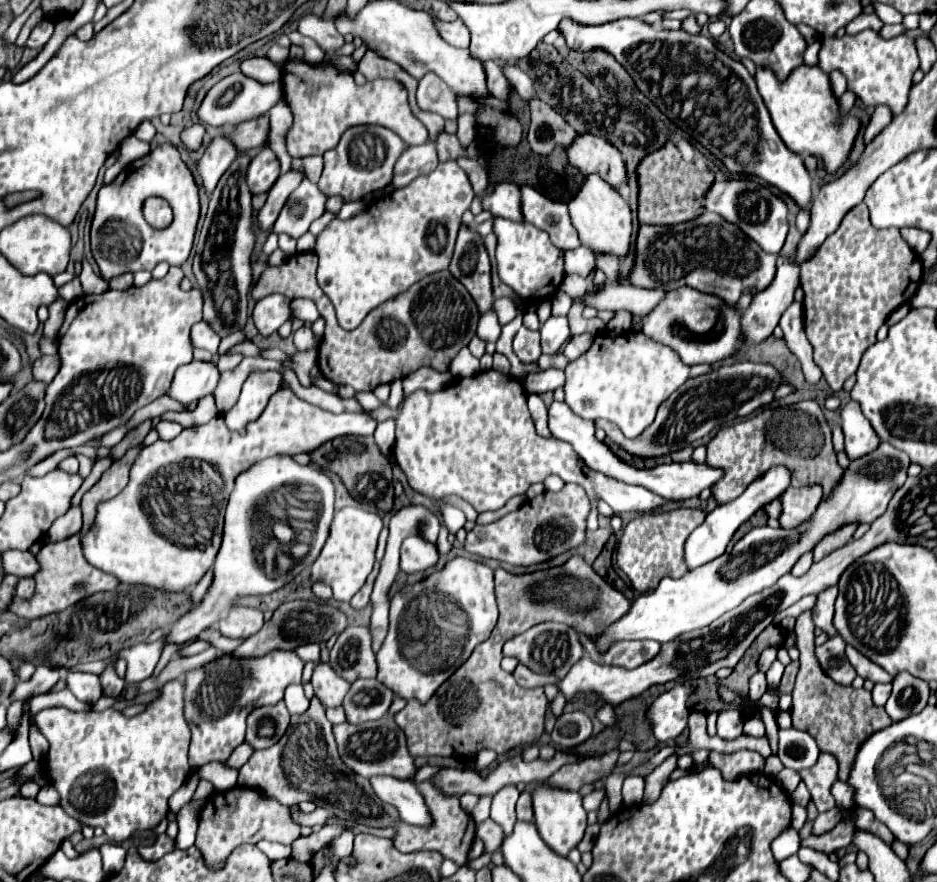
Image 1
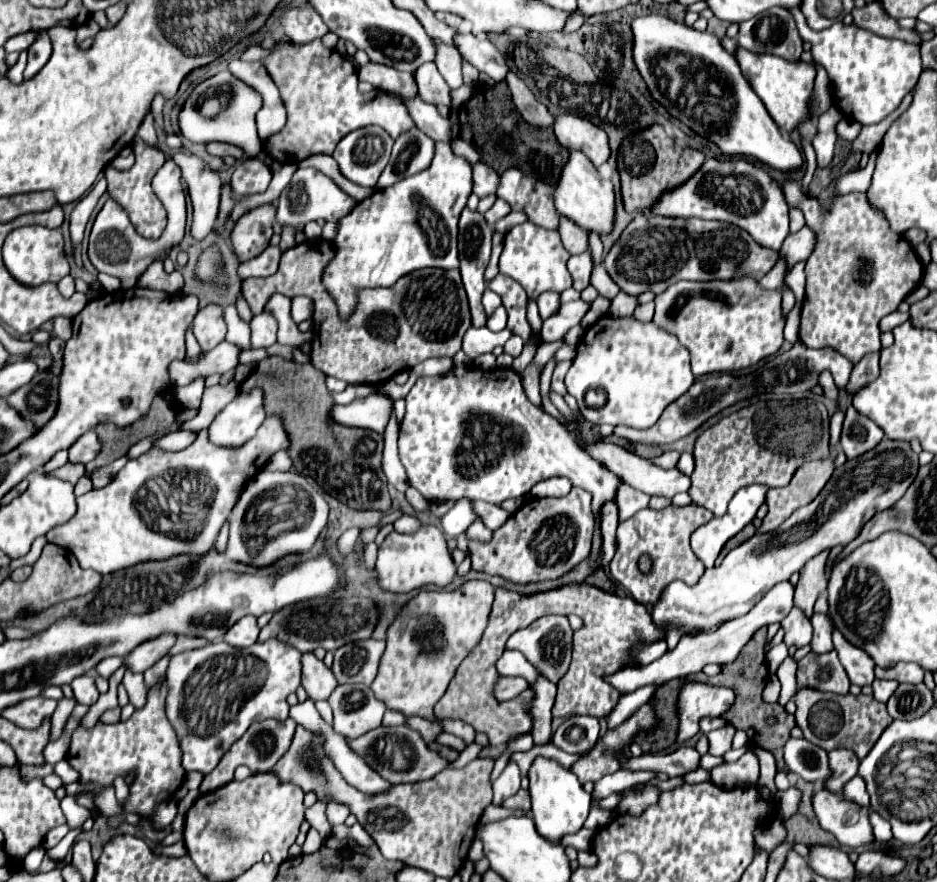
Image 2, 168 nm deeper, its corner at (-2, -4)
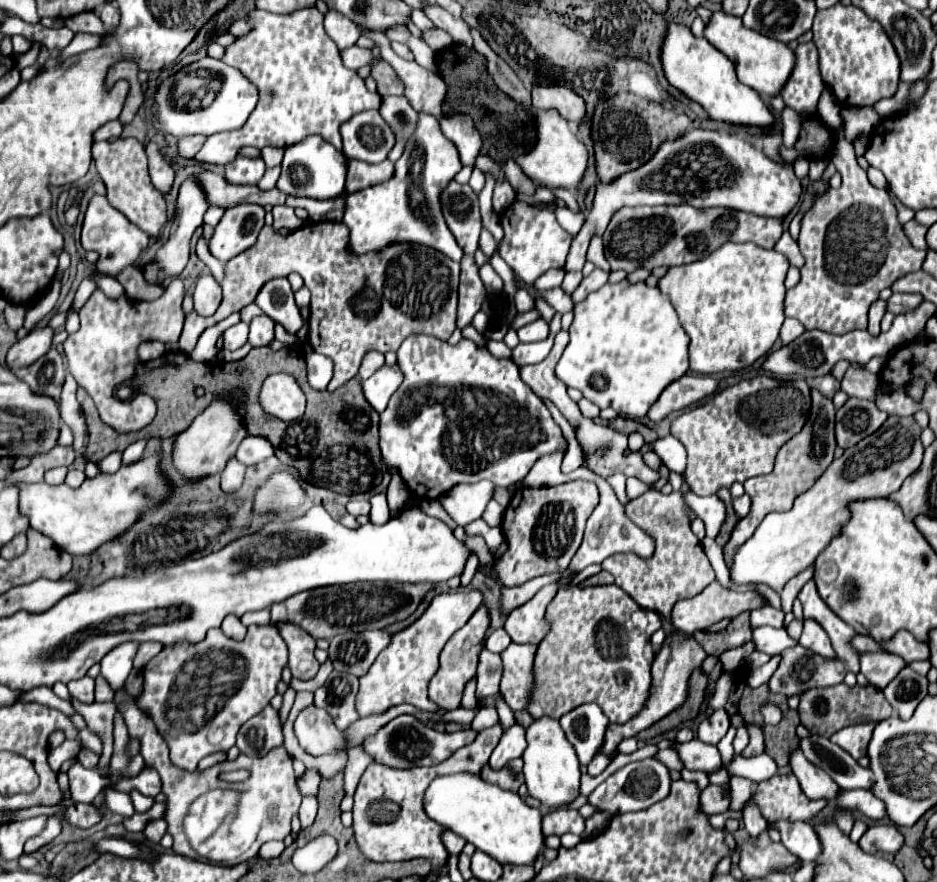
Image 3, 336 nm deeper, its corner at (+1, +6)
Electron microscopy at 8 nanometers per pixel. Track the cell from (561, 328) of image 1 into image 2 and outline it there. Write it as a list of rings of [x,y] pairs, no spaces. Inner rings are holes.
[[[582,300],[576,302],[568,302],[564,306],[560,306],[558,312],[554,312],[550,318],[544,320],[542,324],[542,340],[544,342],[554,342],[554,340],[562,340],[564,334],[574,328],[582,316],[588,312],[588,304]]]

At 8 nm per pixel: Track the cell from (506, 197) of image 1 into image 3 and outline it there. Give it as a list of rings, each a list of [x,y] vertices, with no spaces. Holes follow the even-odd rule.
[[[443,114],[439,118],[439,126],[443,136],[447,136],[457,146],[461,162],[473,166],[475,156],[481,150],[481,136],[473,126],[473,118],[467,114]]]

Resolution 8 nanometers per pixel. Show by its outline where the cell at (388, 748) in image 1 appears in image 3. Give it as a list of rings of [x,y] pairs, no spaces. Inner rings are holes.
[[[403,714],[397,716],[395,720],[391,720],[387,726],[383,726],[377,734],[369,736],[363,746],[365,750],[373,756],[375,762],[379,764],[387,764],[393,768],[413,768],[413,766],[435,766],[441,764],[443,760],[447,760],[455,750],[459,750],[461,746],[471,744],[477,738],[477,732],[473,728],[465,728],[465,730],[457,730],[457,732],[437,732],[433,728],[429,728],[425,722],[417,720],[411,714]]]

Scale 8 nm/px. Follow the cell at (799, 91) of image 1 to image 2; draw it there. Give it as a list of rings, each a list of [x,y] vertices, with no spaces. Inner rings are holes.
[[[738,48],[736,58],[750,86],[760,96],[768,114],[772,116],[772,120],[778,124],[780,130],[784,130],[786,134],[792,134],[804,120],[812,118],[810,102],[814,100],[814,78],[816,78],[814,64],[806,64],[802,60],[788,62],[778,56],[758,56],[758,54],[746,52],[744,48]]]

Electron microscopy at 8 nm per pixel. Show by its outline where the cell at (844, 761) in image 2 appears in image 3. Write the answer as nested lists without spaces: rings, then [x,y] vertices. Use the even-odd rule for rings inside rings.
[[[877,722],[847,726],[839,732],[835,732],[835,736],[831,736],[831,742],[843,746],[843,750],[847,750],[855,760],[859,760],[861,756],[867,756],[867,746],[869,746],[875,726],[877,726]]]

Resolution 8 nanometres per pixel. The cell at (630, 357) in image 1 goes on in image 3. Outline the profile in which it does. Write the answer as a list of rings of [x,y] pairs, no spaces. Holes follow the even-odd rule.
[[[621,280],[617,284],[607,284],[597,292],[591,292],[583,302],[575,304],[575,318],[569,328],[569,344],[557,364],[557,376],[569,388],[577,388],[583,396],[595,402],[599,408],[615,408],[617,414],[637,420],[647,416],[651,404],[659,398],[659,394],[681,374],[687,372],[687,348],[689,338],[681,328],[675,308],[667,300],[667,296],[657,286],[647,286],[645,282],[631,284],[629,280]],[[603,376],[607,386],[597,386],[593,380]]]

